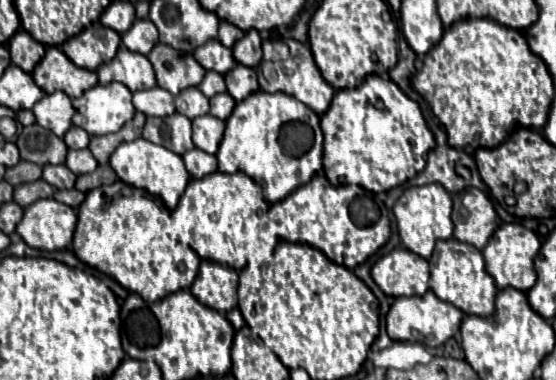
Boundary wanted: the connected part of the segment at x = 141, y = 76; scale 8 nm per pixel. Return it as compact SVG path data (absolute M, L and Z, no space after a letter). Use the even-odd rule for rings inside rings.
M122 45L118 47L116 57L108 63L102 63L96 69L96 73L98 73L100 83L120 81L120 83L126 83L130 91L138 91L138 89L156 85L154 69L148 57L142 53L134 53Z

